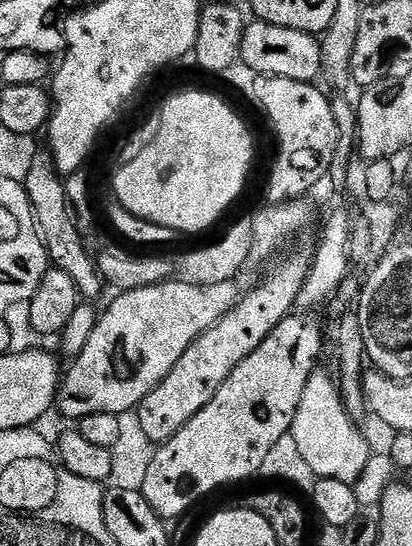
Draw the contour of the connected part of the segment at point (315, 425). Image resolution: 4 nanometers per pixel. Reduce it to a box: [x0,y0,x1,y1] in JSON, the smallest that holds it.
[291,370,371,484]

